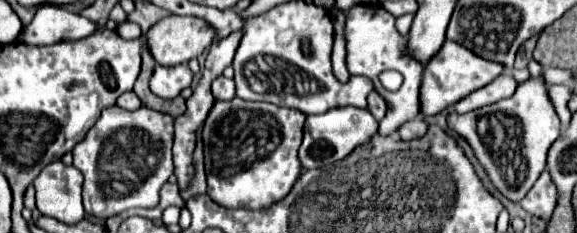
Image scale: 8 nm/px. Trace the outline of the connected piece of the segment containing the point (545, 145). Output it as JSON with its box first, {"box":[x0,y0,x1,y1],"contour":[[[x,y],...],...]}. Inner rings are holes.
{"box":[447,59,559,204],"contour":[[[533,59],[528,64],[528,70],[533,78],[519,84],[511,98],[479,110],[471,110],[467,114],[449,112],[447,116],[447,126],[467,140],[491,184],[513,204],[519,204],[541,176],[545,170],[547,150],[559,136],[559,116],[555,114],[547,96],[547,88],[539,78],[541,66]],[[515,144],[519,144],[519,156],[525,162],[525,170],[513,170]]]}

